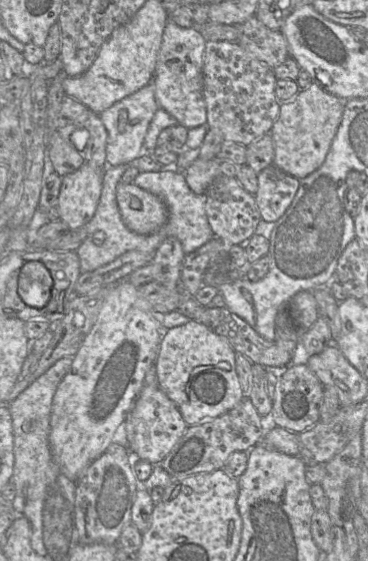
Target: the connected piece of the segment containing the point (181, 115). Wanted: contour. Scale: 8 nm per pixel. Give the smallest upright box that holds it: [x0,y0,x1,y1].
[153,19,207,129]

